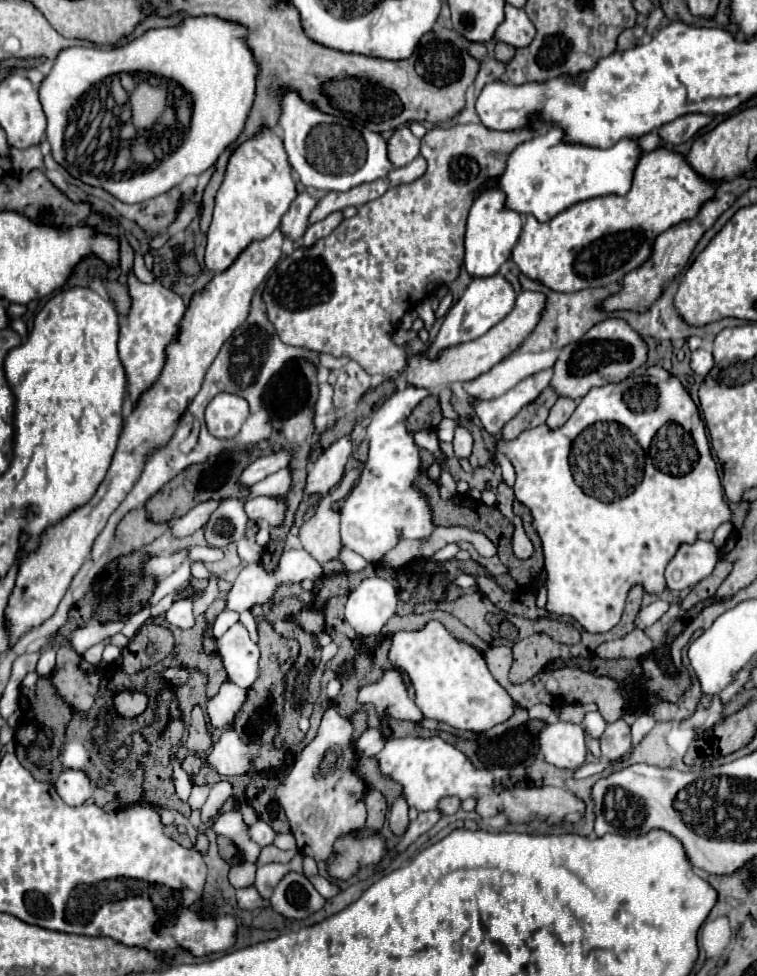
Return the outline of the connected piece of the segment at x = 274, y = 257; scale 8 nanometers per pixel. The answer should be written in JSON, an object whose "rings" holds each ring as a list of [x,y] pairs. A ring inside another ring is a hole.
{"rings":[[[276,229],[270,237],[250,243],[250,247],[246,247],[246,251],[242,251],[242,255],[238,255],[238,259],[226,271],[216,273],[204,289],[192,295],[190,305],[186,307],[186,315],[182,317],[182,323],[178,323],[178,339],[166,345],[166,365],[162,375],[134,403],[134,409],[120,433],[112,463],[106,471],[106,477],[98,485],[98,491],[92,495],[90,503],[76,507],[70,515],[66,515],[66,519],[46,527],[46,531],[40,535],[38,547],[24,557],[6,609],[12,643],[54,615],[72,577],[78,573],[84,559],[88,559],[92,543],[104,529],[108,517],[140,479],[142,467],[146,465],[146,455],[158,447],[166,447],[166,443],[172,439],[182,413],[190,405],[190,399],[200,391],[202,379],[218,355],[222,343],[234,333],[236,327],[246,321],[256,287],[264,281],[268,271],[282,255],[282,241],[284,235],[280,229]]]}

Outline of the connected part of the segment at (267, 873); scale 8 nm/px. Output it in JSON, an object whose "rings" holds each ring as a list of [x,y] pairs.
{"rings":[[[298,855],[290,861],[290,863],[268,863],[268,865],[262,865],[258,867],[256,871],[256,881],[254,881],[254,887],[256,891],[260,893],[262,899],[270,899],[274,887],[282,881],[282,877],[290,871],[298,871],[302,873],[302,867],[298,865]]]}

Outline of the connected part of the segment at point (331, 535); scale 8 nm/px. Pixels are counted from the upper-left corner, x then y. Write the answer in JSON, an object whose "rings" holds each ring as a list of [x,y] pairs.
{"rings":[[[318,507],[316,513],[300,527],[302,547],[320,563],[334,559],[342,551],[340,517],[334,509]]]}

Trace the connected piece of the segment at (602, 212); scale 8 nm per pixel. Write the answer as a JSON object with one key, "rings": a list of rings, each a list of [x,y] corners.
{"rings":[[[658,147],[640,155],[632,187],[624,197],[594,197],[568,207],[546,223],[528,215],[512,259],[524,275],[542,281],[554,291],[570,293],[618,283],[626,273],[646,263],[652,255],[652,243],[660,233],[694,219],[702,203],[714,197],[716,189],[718,179],[702,179],[686,163],[684,155],[668,147]]]}

